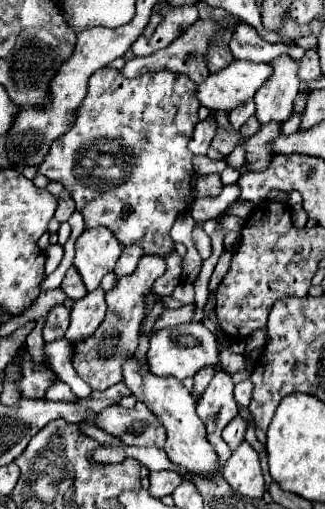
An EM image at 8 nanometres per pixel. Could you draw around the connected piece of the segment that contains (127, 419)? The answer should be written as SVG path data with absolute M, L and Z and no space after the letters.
M137 401L131 411L119 405L107 407L99 413L97 425L107 433L117 435L125 445L159 449L165 445L167 433L163 431L163 423L159 423L159 417L143 401Z

